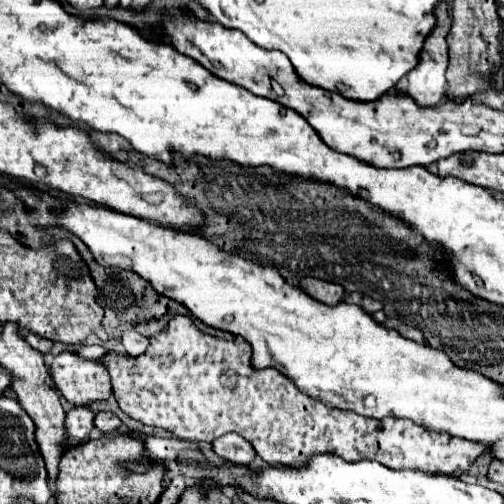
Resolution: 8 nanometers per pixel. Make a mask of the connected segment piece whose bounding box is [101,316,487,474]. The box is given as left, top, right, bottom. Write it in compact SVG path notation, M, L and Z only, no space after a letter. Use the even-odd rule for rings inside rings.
M175 316L169 322L167 332L159 332L151 338L151 344L147 346L145 354L137 358L125 358L117 352L107 352L101 358L101 364L107 368L111 376L113 394L119 408L125 414L129 414L133 420L139 420L147 426L163 428L175 434L177 438L191 442L211 442L227 432L235 432L243 436L247 442L251 442L257 456L263 458L267 464L303 462L303 458L309 458L311 454L331 452L331 454L339 454L347 462L371 458L393 470L413 468L413 470L423 470L427 474L455 474L455 472L465 472L469 464L473 464L487 450L487 446L481 442L457 440L447 432L427 430L423 426L413 424L411 420L401 420L401 418L375 420L315 402L313 398L299 394L299 390L295 390L289 378L283 378L283 374L279 374L277 370L267 368L253 372L251 346L247 346L243 338L221 340L203 334L191 322L189 316Z

